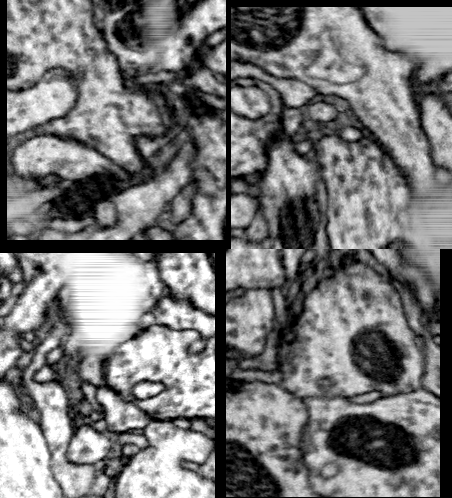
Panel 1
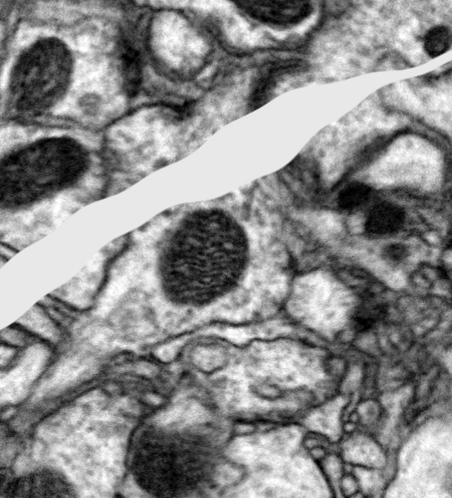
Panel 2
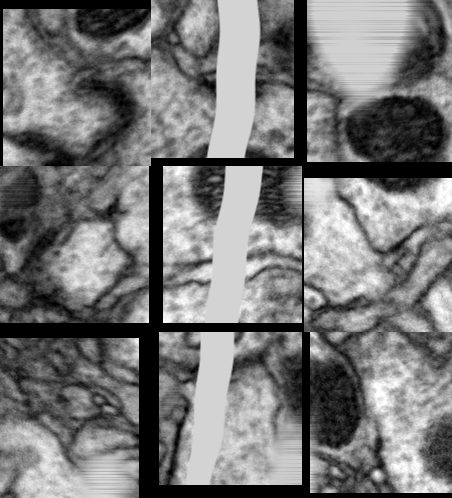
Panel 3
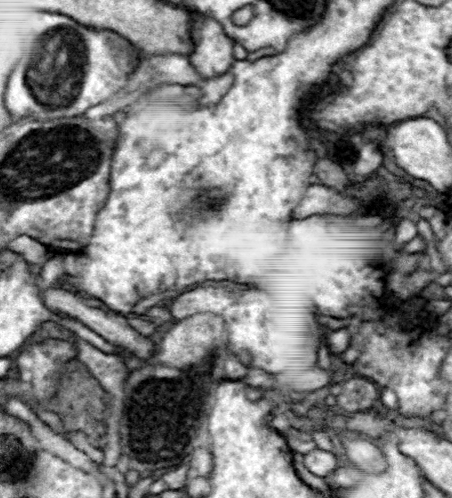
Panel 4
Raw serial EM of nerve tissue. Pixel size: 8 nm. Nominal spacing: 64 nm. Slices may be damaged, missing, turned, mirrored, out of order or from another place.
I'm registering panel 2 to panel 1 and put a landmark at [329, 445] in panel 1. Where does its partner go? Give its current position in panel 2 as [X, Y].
[81, 169]

